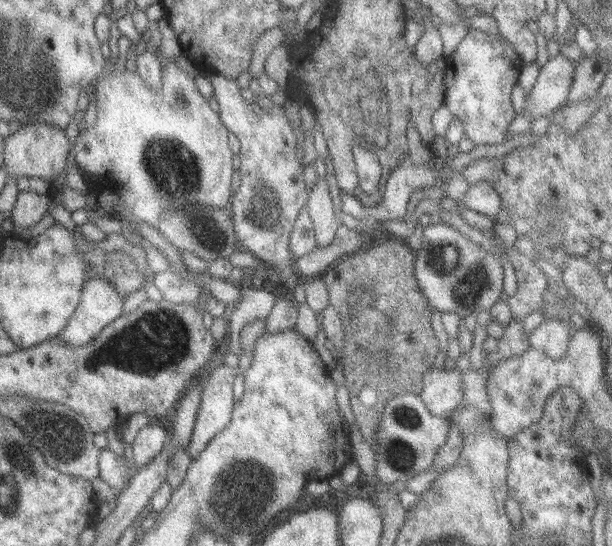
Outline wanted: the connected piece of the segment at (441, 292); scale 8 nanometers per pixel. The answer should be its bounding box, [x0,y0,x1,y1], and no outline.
[414,223,503,319]

